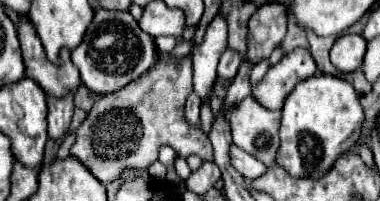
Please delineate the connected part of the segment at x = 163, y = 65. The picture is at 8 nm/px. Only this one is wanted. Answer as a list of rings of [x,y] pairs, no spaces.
[[[158,54],[156,66],[148,70],[148,74],[142,74],[136,78],[136,82],[130,82],[128,86],[112,92],[102,94],[92,110],[86,114],[84,122],[76,130],[76,142],[70,148],[70,152],[80,158],[80,162],[102,182],[108,184],[116,178],[120,178],[128,170],[146,170],[150,164],[158,160],[158,152],[162,146],[176,148],[176,154],[186,158],[190,154],[198,154],[202,160],[212,160],[212,144],[208,142],[206,134],[196,134],[192,126],[184,120],[184,102],[188,94],[192,92],[192,58],[172,58],[170,54]]]

